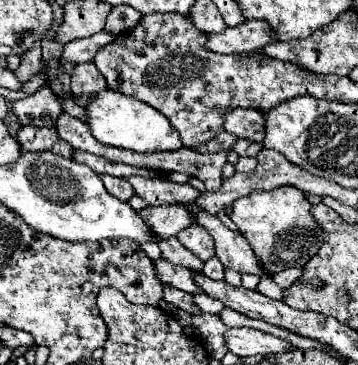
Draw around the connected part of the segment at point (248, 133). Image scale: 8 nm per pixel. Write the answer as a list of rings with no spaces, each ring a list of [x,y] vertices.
[[[235,108],[227,112],[223,128],[239,138],[251,140],[251,142],[263,142],[265,138],[265,116],[259,110],[245,110]]]

